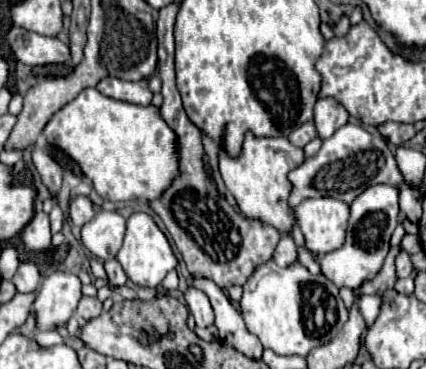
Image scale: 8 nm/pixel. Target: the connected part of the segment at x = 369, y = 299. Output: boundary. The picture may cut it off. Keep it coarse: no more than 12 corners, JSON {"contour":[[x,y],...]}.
{"contour":[[361,295],[359,307],[365,323],[373,325],[381,313],[379,295]]}

